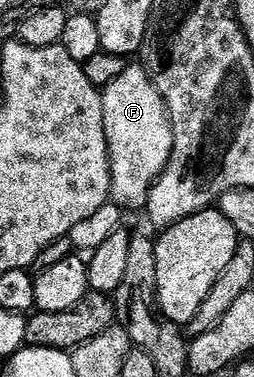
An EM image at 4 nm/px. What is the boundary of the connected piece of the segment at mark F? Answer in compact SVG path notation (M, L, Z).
M129 67L113 83L109 83L102 90L103 110L105 111L105 139L107 153L111 157L111 195L114 204L130 211L146 206L147 195L151 192L155 180L163 173L171 158L173 149L173 131L171 121L167 117L167 104L163 96L157 91L147 70L142 67Z

